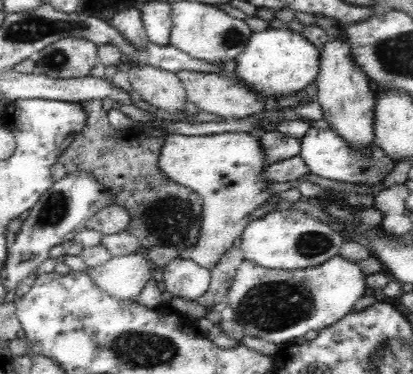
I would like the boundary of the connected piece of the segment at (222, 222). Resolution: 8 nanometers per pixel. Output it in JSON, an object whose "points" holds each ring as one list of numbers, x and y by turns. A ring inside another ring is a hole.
{"points":[[223,132,217,135,177,135,166,133,162,153,158,157,159,168,172,181,196,192,203,201,202,230,195,246,180,252,183,259,191,259,211,271,222,255,233,246,235,239,240,237,251,221,251,214,267,202,275,201,274,182,266,176,266,167,270,165,266,159,265,149,259,136,247,132]]}

